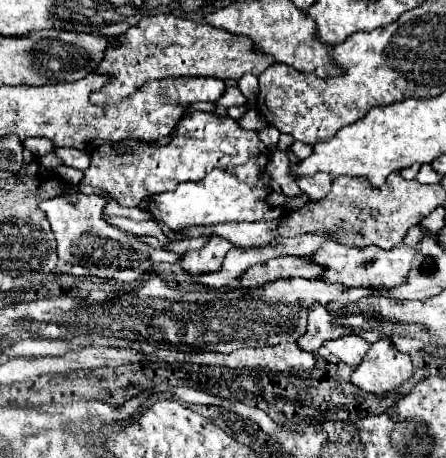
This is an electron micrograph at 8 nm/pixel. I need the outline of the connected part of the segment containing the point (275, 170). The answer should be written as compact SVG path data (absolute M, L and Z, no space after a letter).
M275 150L271 162L265 166L267 174L281 186L281 192L285 192L287 196L297 196L301 194L299 186L293 182L293 178L289 176L291 174L291 168L289 168L289 160L287 156L283 156L283 152Z

